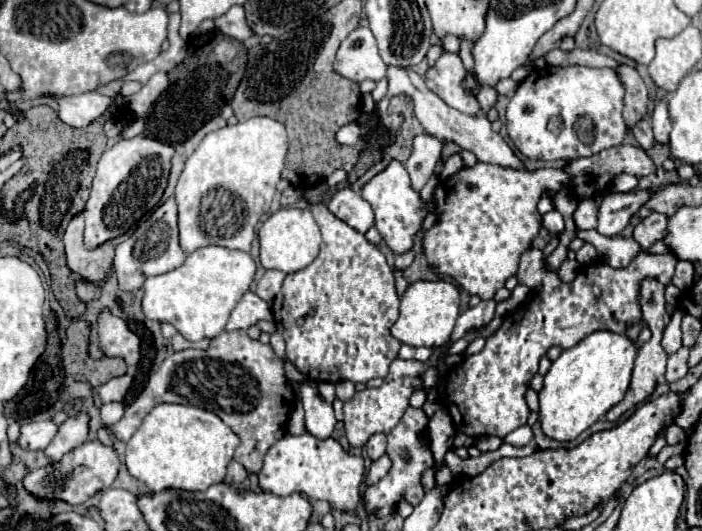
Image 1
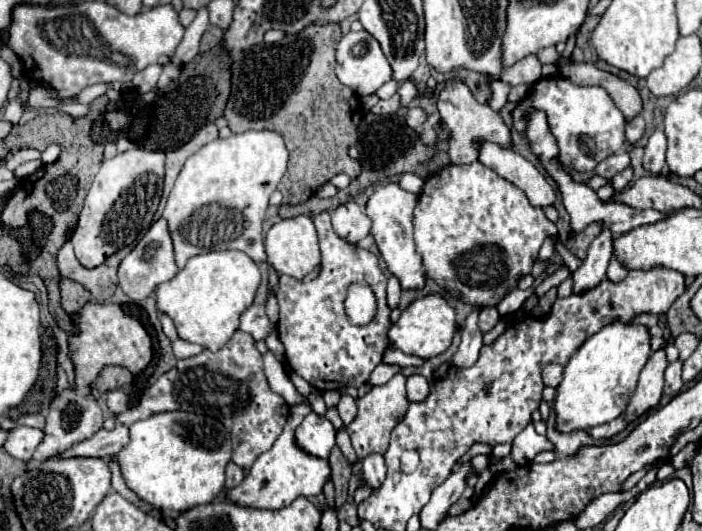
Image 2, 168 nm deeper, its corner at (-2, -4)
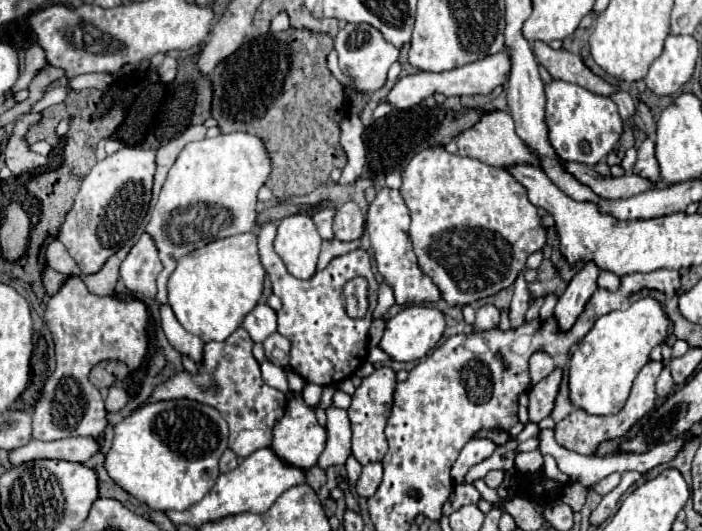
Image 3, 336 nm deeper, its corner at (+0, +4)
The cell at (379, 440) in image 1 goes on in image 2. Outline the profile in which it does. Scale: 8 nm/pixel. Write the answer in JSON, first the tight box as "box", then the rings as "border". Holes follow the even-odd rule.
{"box":[363,454,385,488],"border":[[[373,454],[363,458],[363,480],[369,488],[379,488],[385,480],[385,462],[381,454]]]}

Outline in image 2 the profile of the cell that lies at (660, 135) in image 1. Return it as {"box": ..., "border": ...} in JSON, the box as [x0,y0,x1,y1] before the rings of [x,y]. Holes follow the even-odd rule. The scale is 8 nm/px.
{"box":[643,130,667,174],"border":[[[655,130],[649,136],[649,142],[645,146],[643,168],[653,174],[665,174],[665,150],[667,150],[665,134],[663,134],[663,130]]]}

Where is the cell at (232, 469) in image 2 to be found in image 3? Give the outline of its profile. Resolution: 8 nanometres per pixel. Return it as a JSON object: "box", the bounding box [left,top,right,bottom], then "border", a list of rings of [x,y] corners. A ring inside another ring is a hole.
{"box":[219,450,239,474],"border":[[[225,450],[223,456],[221,456],[221,462],[219,462],[221,472],[223,472],[223,474],[225,474],[225,472],[231,472],[231,470],[237,468],[237,464],[239,464],[239,460],[237,460],[235,452],[233,452],[233,450]]]}

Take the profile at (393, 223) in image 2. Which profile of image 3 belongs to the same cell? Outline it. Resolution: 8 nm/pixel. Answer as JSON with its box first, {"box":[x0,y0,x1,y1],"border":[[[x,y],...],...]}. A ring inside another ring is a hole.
{"box":[367,186,439,306],"border":[[[383,186],[367,210],[367,232],[369,232],[373,252],[375,252],[377,270],[381,272],[385,282],[391,284],[397,304],[411,306],[411,304],[421,304],[421,302],[437,302],[439,288],[433,284],[433,280],[427,274],[419,270],[417,256],[413,252],[407,230],[409,230],[409,208],[405,206],[401,192]]]}

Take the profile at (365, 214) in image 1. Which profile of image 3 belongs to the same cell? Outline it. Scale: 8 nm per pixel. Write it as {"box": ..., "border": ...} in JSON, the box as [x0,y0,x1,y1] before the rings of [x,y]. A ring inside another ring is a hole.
{"box":[333,202,365,240],"border":[[[345,202],[341,208],[337,208],[333,220],[333,232],[337,240],[355,240],[363,234],[363,228],[365,216],[355,202]]]}

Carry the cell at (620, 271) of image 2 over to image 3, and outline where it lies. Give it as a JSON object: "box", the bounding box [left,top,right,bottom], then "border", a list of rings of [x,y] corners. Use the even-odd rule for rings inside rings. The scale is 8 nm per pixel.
{"box":[597,272,619,290],"border":[[[601,272],[597,284],[601,288],[607,288],[607,290],[617,290],[619,288],[619,276],[615,276],[613,272]]]}

